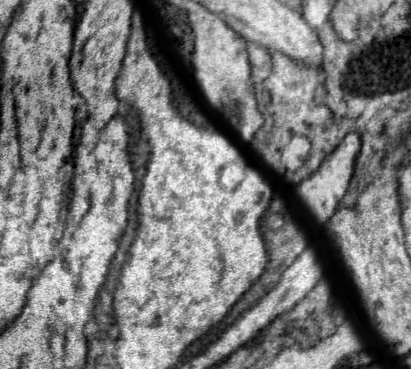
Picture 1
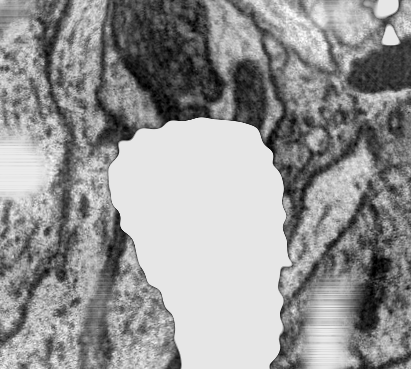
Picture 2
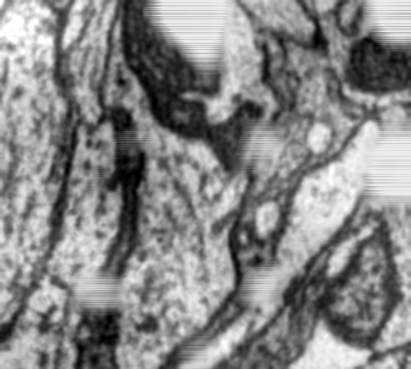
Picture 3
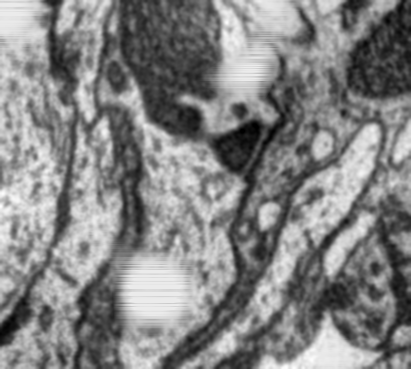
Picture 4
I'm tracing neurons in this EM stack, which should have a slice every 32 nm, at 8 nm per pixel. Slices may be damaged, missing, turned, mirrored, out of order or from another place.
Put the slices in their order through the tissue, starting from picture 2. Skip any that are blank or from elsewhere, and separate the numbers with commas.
2, 1, 3, 4

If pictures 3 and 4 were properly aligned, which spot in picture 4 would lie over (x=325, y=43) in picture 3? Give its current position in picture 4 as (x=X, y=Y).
(x=327, y=47)

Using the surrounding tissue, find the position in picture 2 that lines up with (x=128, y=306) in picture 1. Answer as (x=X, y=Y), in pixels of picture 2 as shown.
(x=119, y=315)

